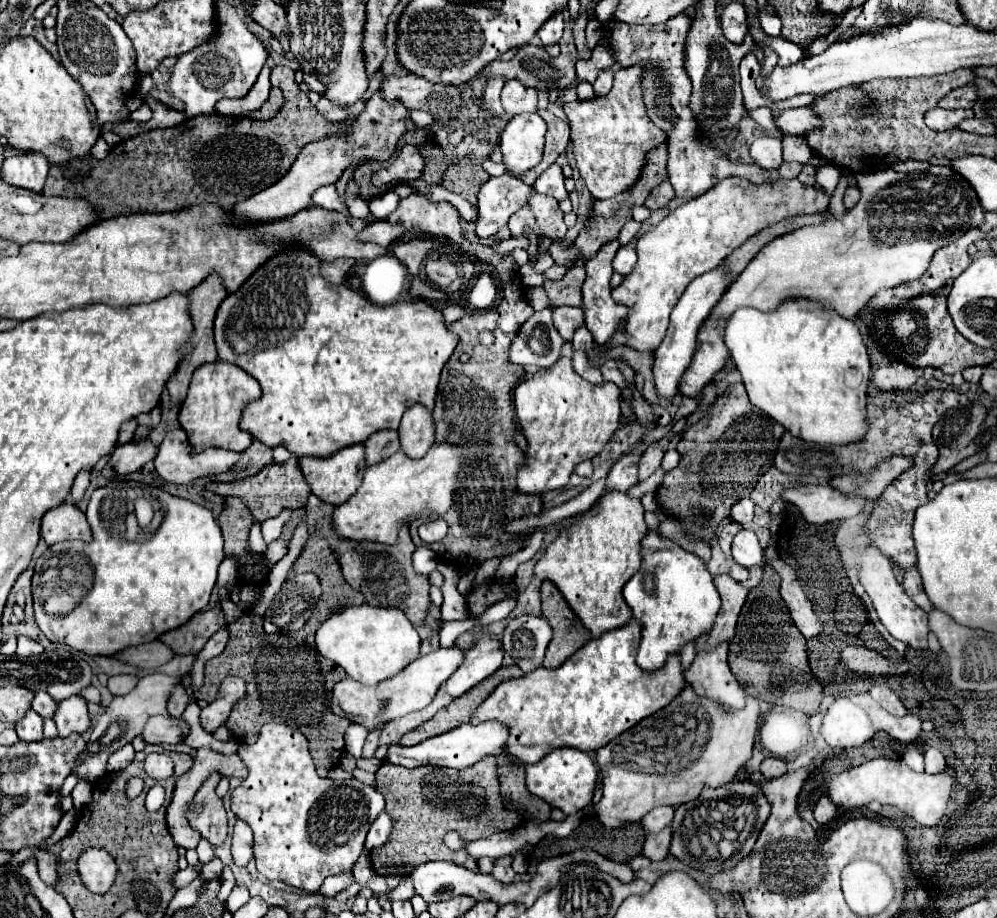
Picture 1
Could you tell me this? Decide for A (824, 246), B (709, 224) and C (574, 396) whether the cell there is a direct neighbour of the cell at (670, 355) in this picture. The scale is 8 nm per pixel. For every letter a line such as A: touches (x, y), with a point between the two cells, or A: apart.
A: touches (697, 332)
B: touches (680, 297)
C: apart

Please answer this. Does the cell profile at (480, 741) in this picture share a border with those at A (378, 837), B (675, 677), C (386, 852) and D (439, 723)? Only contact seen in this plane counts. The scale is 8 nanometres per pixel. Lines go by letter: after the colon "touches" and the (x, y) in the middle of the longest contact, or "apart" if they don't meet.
A: apart
B: touches (498, 722)
C: touches (438, 766)
D: touches (432, 736)

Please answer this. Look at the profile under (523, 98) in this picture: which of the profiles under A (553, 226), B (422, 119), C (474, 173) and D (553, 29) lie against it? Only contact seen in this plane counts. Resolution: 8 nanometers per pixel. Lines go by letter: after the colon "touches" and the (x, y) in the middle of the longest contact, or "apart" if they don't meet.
A: apart
B: apart
C: apart
D: apart

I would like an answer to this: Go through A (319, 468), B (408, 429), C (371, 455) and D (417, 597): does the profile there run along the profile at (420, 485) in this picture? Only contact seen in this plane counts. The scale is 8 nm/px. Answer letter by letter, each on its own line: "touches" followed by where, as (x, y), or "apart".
A: touches (356, 489)
B: touches (415, 458)
C: touches (384, 459)
D: touches (376, 542)

